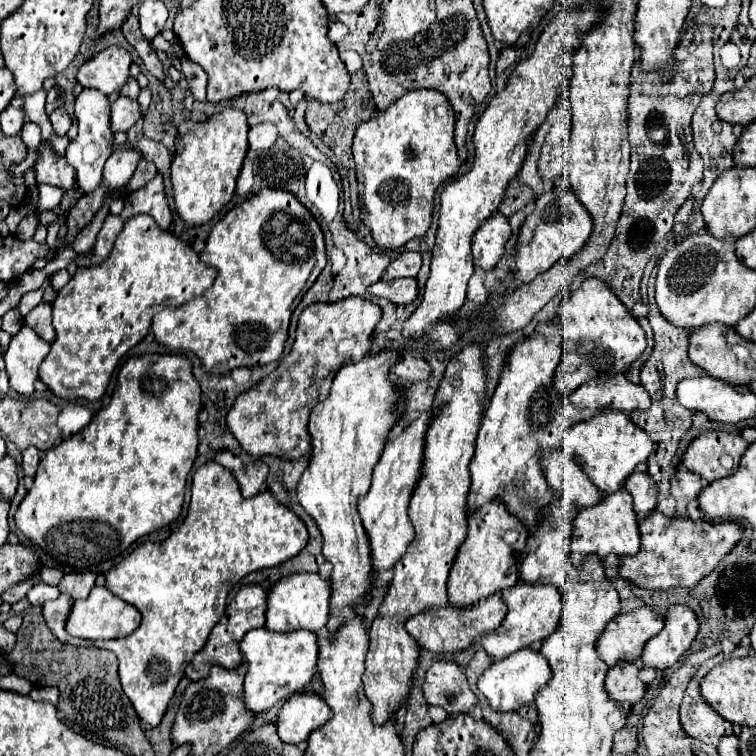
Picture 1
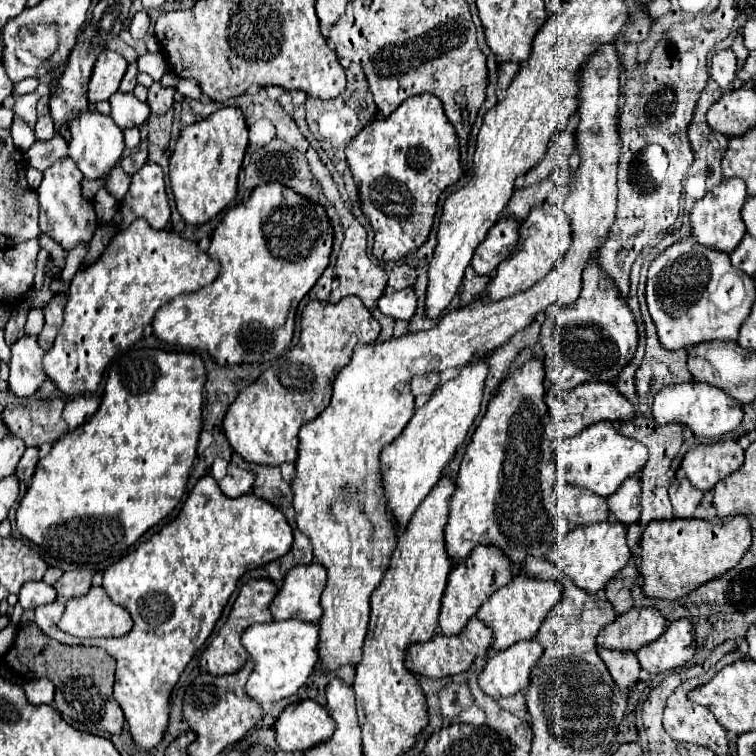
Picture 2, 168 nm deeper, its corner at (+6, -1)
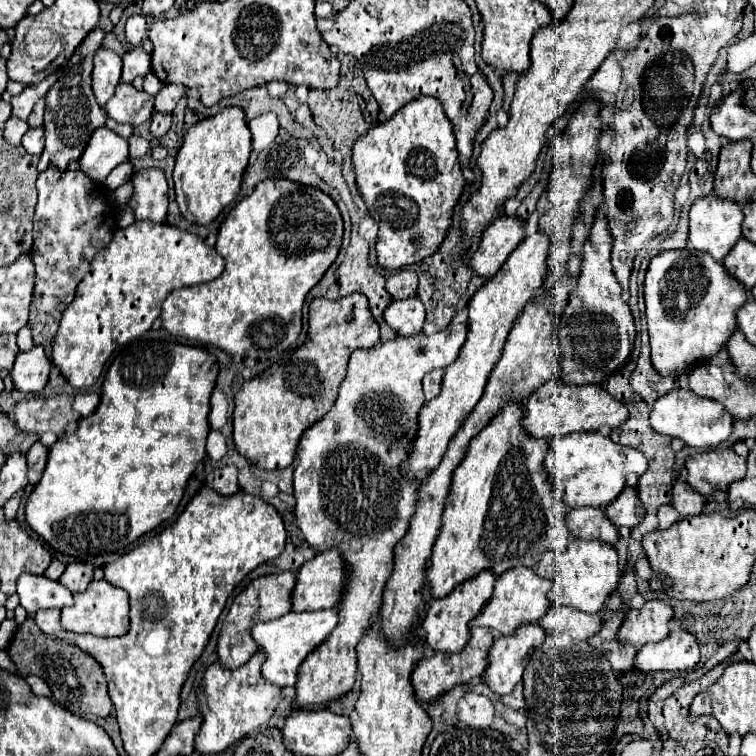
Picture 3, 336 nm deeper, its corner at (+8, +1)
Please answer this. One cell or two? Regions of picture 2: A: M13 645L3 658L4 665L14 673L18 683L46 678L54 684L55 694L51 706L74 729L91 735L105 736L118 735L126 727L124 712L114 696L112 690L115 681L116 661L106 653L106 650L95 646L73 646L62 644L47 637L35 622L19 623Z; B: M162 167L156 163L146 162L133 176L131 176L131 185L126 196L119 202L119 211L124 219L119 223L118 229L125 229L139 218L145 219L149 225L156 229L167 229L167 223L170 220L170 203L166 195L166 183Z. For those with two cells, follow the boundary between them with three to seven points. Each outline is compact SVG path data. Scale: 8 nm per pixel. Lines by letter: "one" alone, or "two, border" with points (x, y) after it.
A: one
B: one

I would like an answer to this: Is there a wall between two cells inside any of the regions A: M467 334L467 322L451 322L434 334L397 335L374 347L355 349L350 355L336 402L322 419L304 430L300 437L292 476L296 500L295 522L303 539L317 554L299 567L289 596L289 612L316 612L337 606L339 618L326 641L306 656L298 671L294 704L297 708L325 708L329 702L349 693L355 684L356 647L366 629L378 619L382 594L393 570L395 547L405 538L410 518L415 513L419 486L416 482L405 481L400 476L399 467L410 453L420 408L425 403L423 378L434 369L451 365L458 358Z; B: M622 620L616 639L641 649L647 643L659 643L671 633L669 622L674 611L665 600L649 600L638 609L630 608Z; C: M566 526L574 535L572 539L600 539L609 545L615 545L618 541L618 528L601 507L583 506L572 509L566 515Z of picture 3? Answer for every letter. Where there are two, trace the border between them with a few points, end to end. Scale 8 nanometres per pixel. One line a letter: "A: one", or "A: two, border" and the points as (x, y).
A: two, border (317, 553), (336, 549), (343, 560), (345, 568), (344, 582), (337, 605)
B: one
C: one

